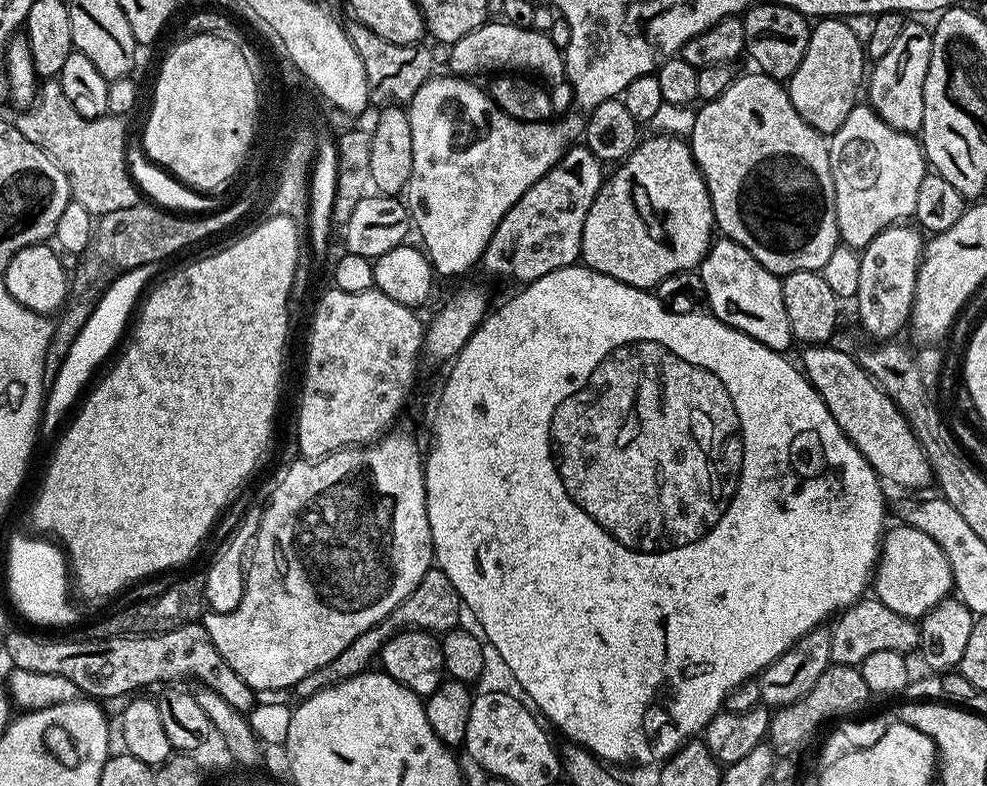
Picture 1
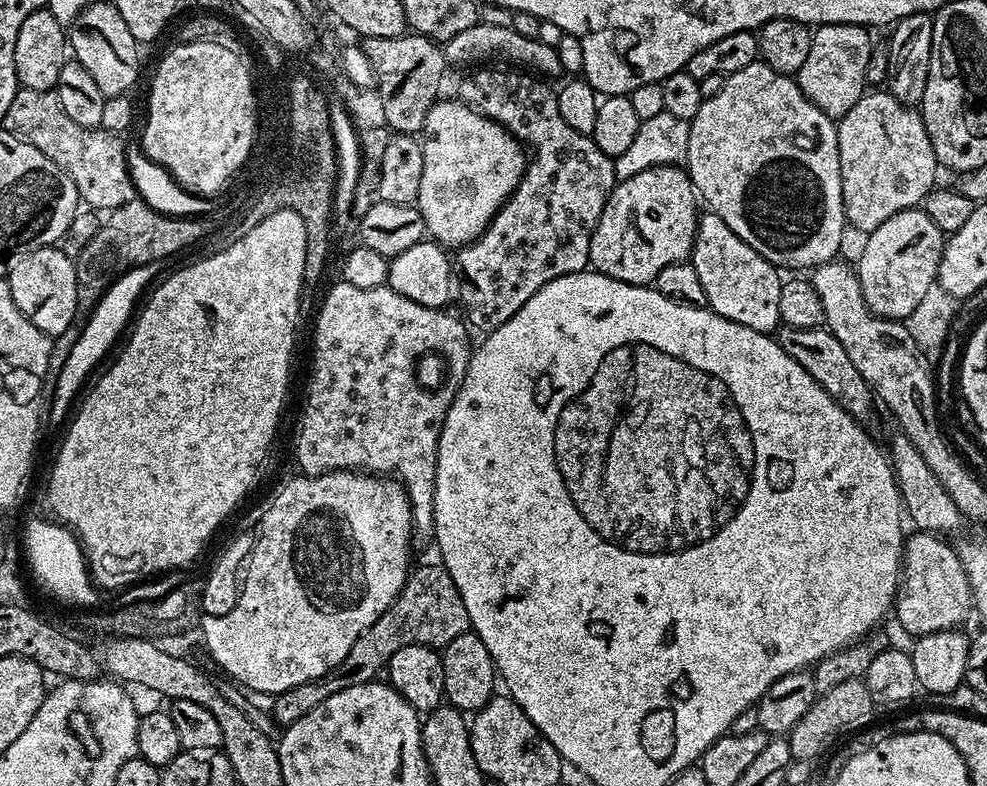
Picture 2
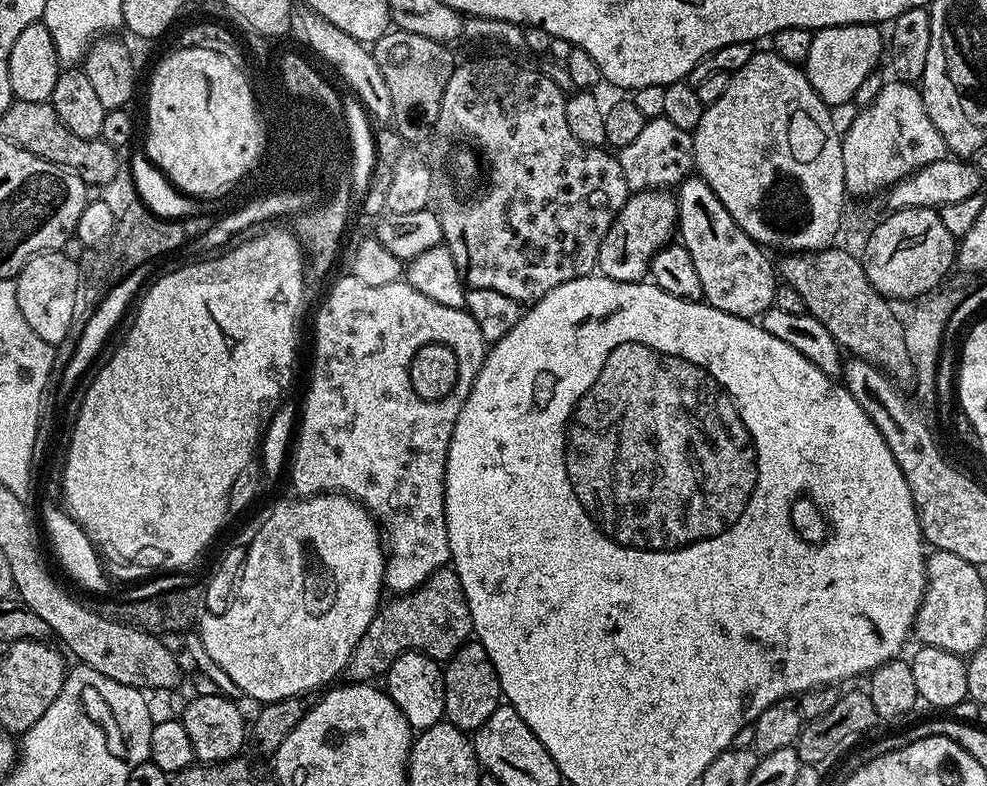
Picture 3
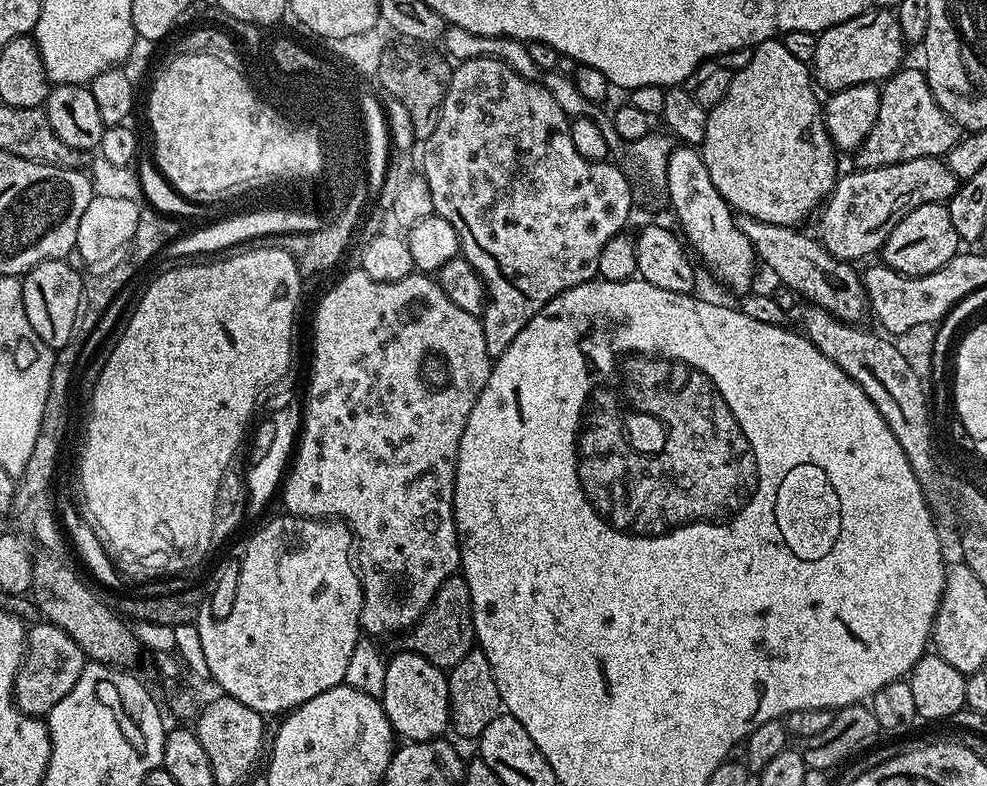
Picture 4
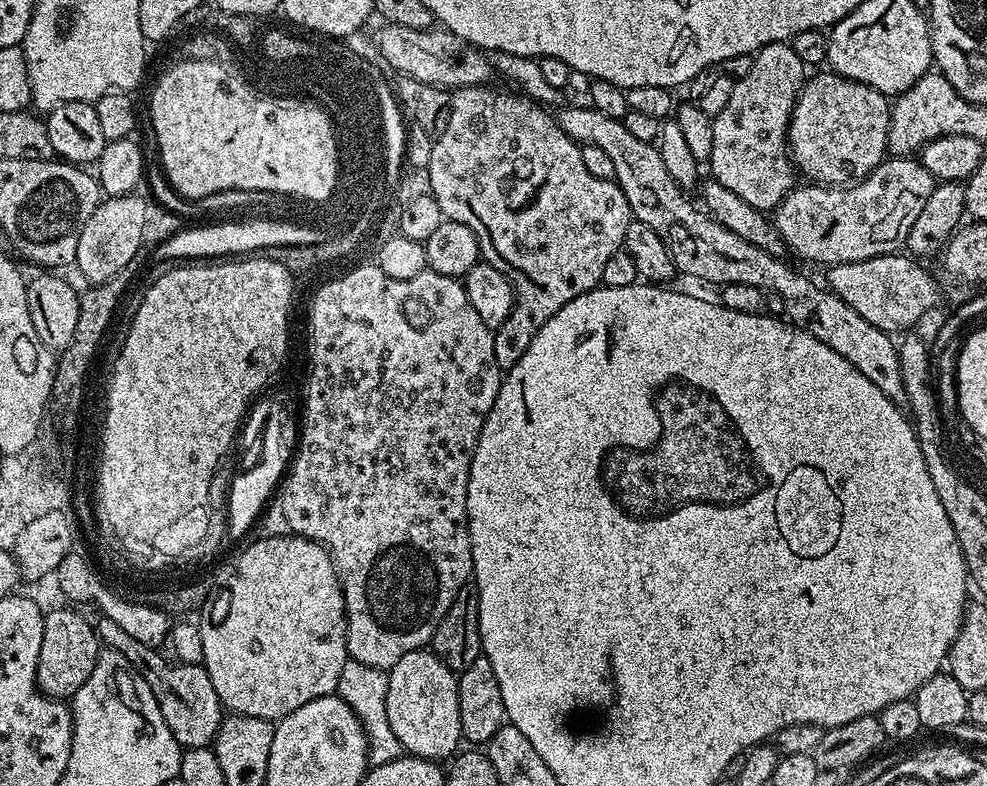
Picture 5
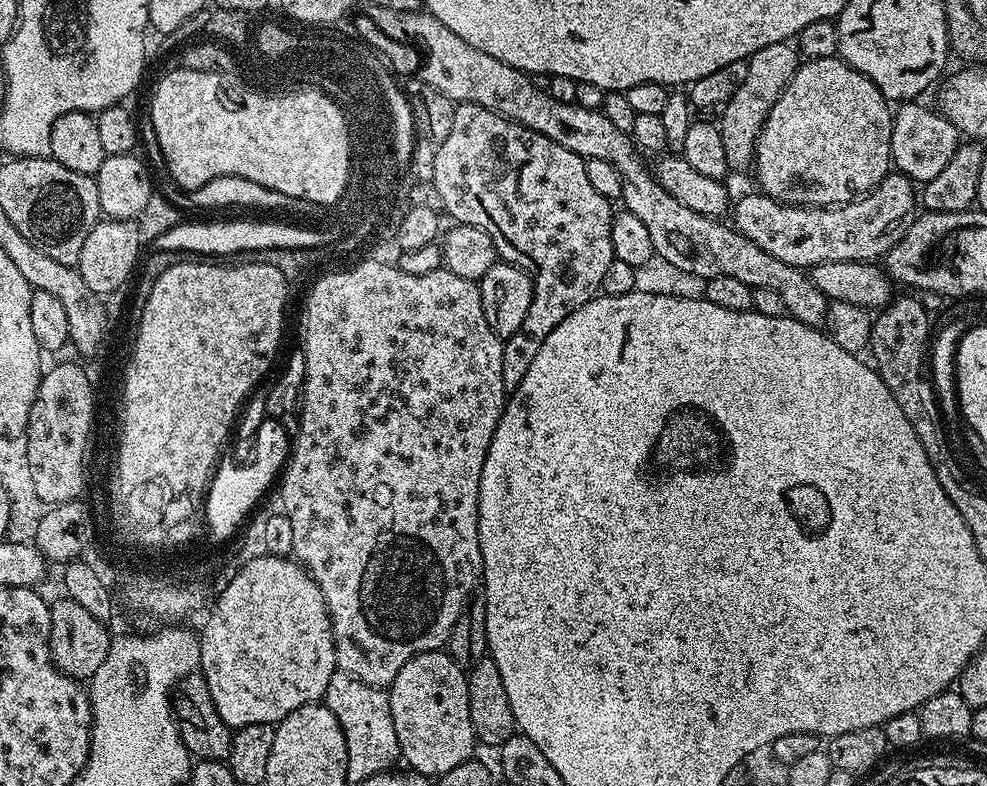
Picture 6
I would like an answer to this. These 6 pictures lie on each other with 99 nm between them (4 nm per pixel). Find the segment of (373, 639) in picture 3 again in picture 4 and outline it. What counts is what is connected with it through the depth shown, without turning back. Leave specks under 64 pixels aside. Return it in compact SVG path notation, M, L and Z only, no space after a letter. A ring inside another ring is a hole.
M463 575L451 576L438 590L434 602L426 611L419 622L413 628L403 633L403 651L413 652L430 662L434 666L450 670L466 658L474 650L476 644L476 631L474 630L474 618L472 617L472 599L470 598L470 586L466 586Z

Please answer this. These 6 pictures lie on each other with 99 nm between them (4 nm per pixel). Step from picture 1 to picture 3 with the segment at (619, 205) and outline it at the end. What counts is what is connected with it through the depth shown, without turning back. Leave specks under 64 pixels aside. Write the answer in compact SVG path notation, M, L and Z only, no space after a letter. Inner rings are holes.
M668 190L633 191L628 201L618 210L618 214L612 220L610 230L606 230L606 238L602 238L602 246L598 250L599 275L608 276L611 280L622 282L640 282L648 276L648 263L654 258L659 248L664 247L673 239L677 231L676 197Z

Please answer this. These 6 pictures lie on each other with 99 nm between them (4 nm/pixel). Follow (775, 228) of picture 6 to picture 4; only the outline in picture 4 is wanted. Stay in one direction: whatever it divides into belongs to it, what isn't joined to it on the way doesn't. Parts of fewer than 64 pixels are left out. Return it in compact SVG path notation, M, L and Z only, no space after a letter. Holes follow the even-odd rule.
M939 156L914 158L910 162L860 168L839 177L826 197L820 216L818 239L834 258L857 262L883 249L886 238L910 210L927 204L943 204L956 192L958 183L950 166Z

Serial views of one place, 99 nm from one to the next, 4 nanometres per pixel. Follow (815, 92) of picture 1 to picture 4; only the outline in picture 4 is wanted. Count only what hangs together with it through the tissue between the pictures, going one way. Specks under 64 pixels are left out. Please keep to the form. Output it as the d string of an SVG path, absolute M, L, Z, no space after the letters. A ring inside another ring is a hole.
M871 8L869 12L835 24L817 35L816 53L811 62L815 83L821 89L828 88L827 91L833 93L859 84L883 82L899 72L905 63L904 48L906 41L895 11Z

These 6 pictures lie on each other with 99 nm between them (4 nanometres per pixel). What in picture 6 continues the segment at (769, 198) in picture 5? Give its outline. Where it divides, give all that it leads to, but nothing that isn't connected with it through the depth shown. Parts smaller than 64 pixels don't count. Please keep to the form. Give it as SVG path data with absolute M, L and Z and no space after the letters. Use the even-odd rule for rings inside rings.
M791 43L771 44L762 46L747 59L746 82L738 86L734 98L730 98L723 105L719 113L718 127L722 134L722 146L726 146L726 158L729 169L744 168L753 163L756 155L756 139L760 137L760 131L764 125L764 119L770 114L774 102L786 90L790 78L794 78L796 69L800 67L802 60L797 49Z

